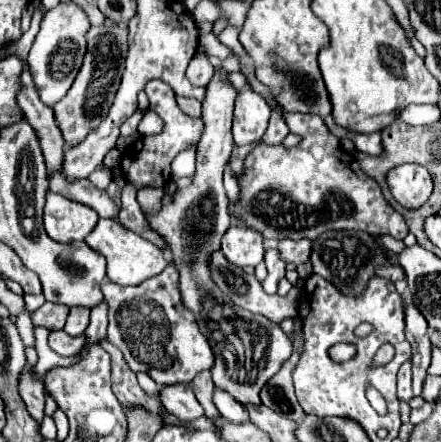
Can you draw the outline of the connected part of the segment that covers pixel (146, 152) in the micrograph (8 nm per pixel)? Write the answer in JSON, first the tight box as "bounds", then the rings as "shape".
{"bounds":[121,80,203,186],"shape":[[[151,80],[145,88],[147,96],[149,96],[149,108],[153,112],[157,112],[163,120],[165,120],[165,128],[159,136],[151,136],[151,138],[139,138],[137,142],[133,142],[121,160],[121,170],[125,174],[125,178],[137,186],[165,186],[169,180],[169,164],[173,162],[173,158],[189,148],[191,144],[199,142],[201,132],[203,132],[203,120],[201,118],[191,118],[187,116],[175,102],[175,92],[171,90],[171,86],[167,86],[161,80]]]}

